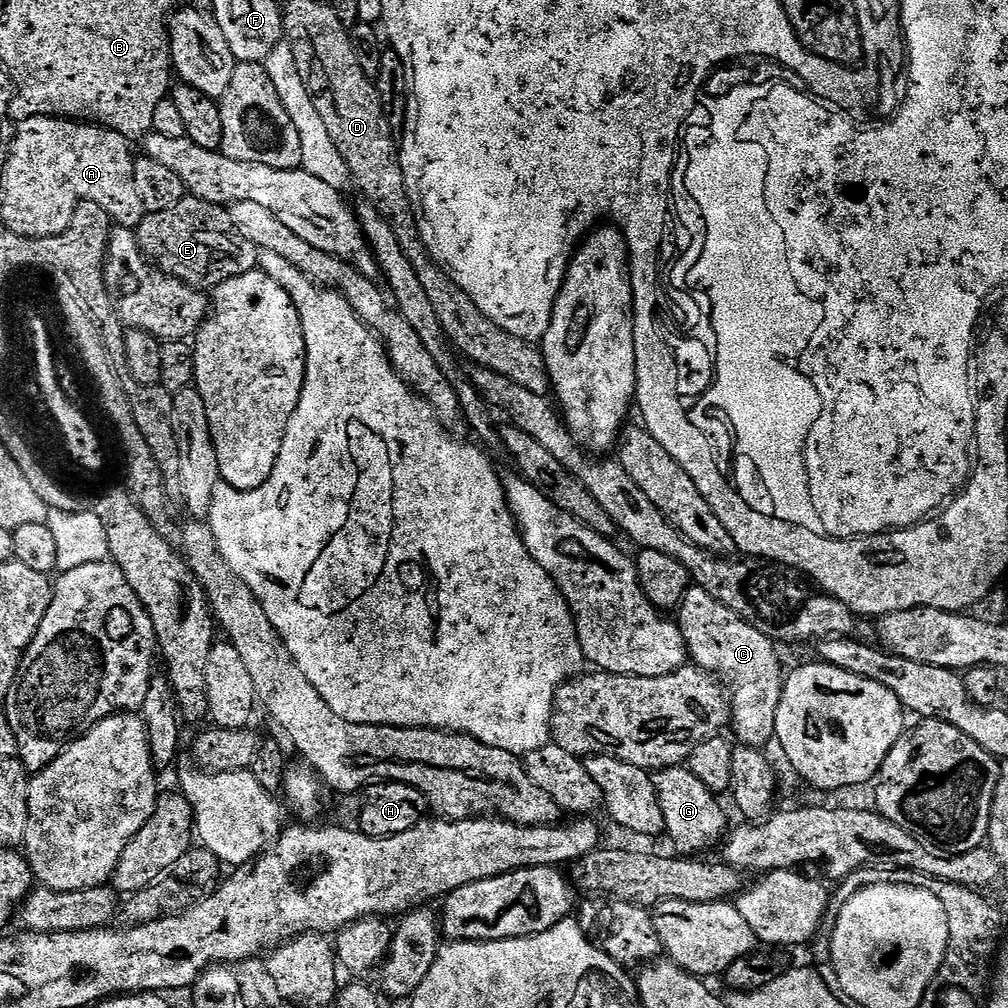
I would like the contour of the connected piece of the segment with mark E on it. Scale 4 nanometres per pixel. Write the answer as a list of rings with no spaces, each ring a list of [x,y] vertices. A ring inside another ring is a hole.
[[[191,194],[185,195],[170,210],[149,212],[142,218],[142,222],[135,228],[137,242],[148,260],[159,271],[167,273],[182,283],[199,290],[215,289],[217,284],[226,282],[238,274],[253,271],[258,264],[258,249],[254,242],[246,242],[238,230],[234,230],[234,222],[230,222],[227,207],[211,204]]]

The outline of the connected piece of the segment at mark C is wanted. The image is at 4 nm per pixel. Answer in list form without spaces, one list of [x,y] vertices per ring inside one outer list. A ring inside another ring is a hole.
[[[695,586],[688,589],[679,606],[678,623],[684,635],[684,641],[688,644],[691,663],[736,687],[736,693],[733,691],[730,696],[730,728],[736,731],[738,738],[736,740],[741,745],[752,748],[763,749],[764,744],[771,745],[776,735],[778,702],[782,698],[786,676],[785,669],[780,669],[780,656],[776,653],[777,645],[766,634],[762,634],[762,630],[758,630],[754,624],[738,618],[738,614],[734,614],[730,606],[722,606],[718,598],[712,598],[706,590]]]

